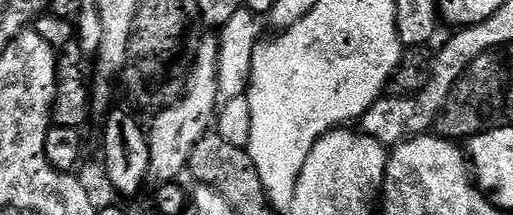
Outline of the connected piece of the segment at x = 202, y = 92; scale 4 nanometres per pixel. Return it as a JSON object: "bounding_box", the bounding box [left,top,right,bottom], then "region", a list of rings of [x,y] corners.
{"bounding_box":[147,36,219,183],"region":[[[215,36],[208,37],[196,49],[196,66],[192,69],[192,78],[188,81],[188,86],[184,89],[184,94],[177,96],[167,107],[164,107],[160,114],[152,121],[152,129],[147,130],[148,146],[150,147],[150,173],[153,178],[157,177],[157,182],[172,183],[177,180],[176,177],[181,172],[187,170],[188,160],[198,143],[205,133],[213,128],[214,118],[218,113],[216,104],[216,92],[219,89],[217,81],[217,61],[219,59],[218,41]]]}

